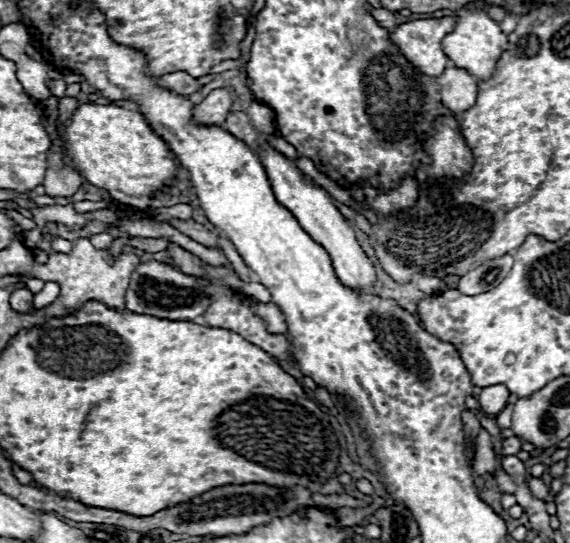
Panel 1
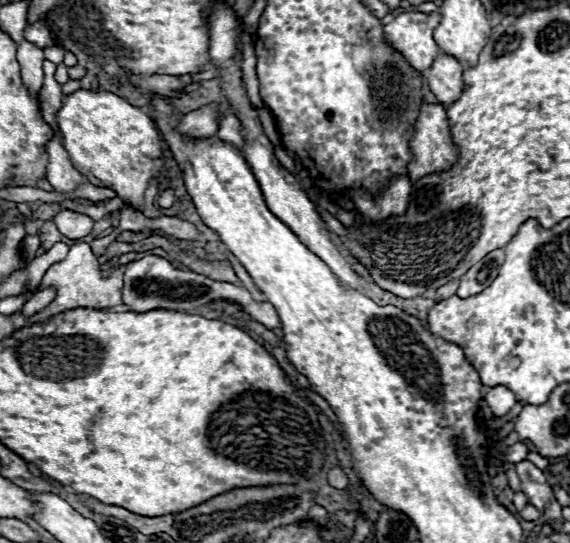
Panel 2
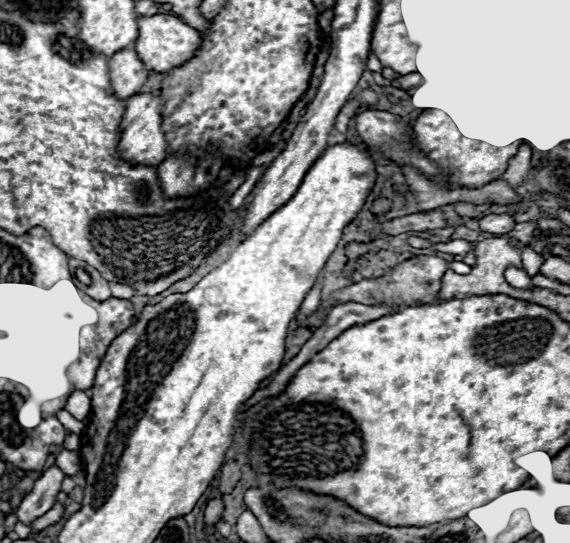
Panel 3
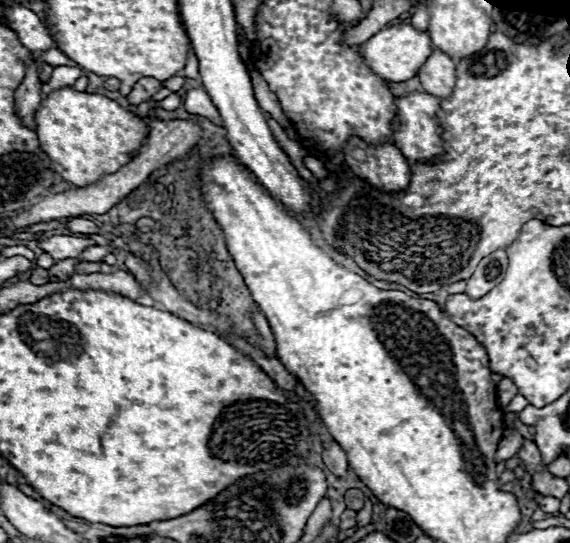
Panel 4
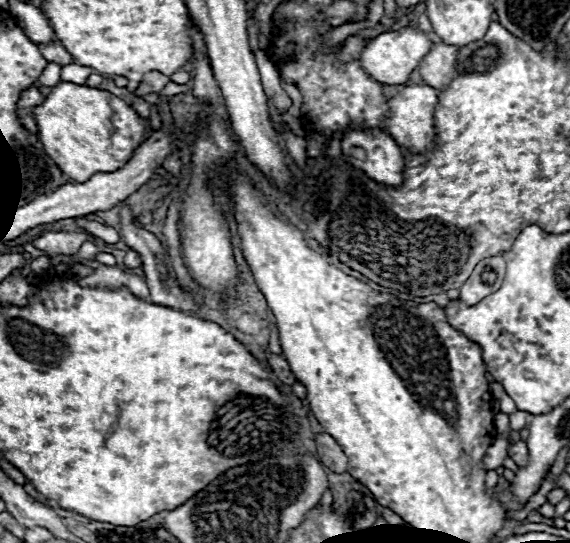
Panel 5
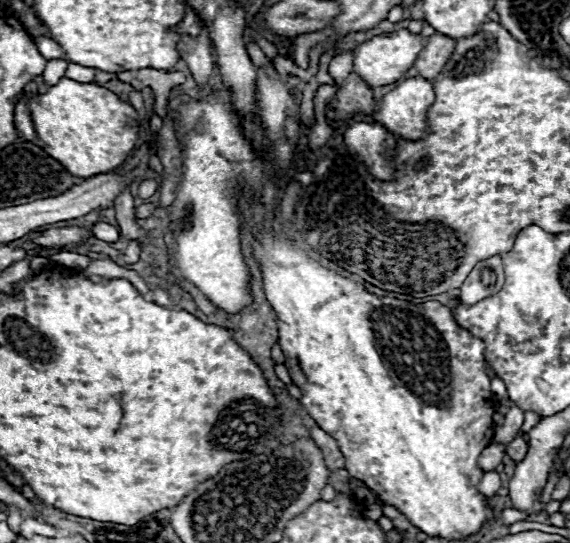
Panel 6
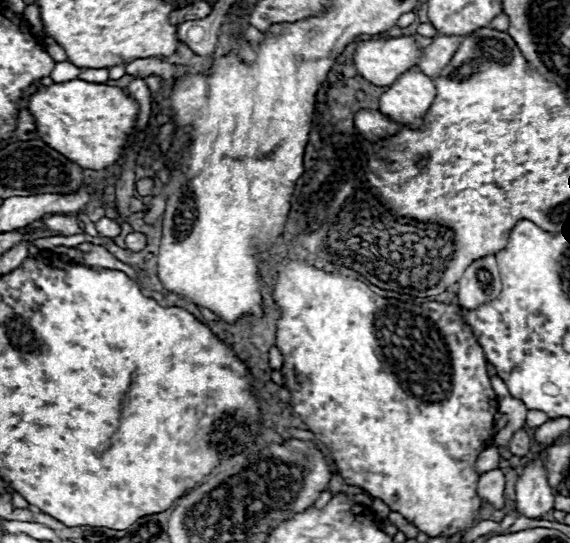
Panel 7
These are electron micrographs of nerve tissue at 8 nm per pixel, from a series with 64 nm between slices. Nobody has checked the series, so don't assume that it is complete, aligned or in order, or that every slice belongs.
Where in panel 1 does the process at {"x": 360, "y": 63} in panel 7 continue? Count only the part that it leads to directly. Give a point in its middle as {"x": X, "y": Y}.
{"x": 419, "y": 41}

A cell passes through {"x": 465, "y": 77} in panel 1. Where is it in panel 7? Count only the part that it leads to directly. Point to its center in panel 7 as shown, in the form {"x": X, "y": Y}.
{"x": 440, "y": 53}

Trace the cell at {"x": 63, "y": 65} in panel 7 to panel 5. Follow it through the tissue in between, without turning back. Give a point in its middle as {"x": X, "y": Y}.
{"x": 51, "y": 76}

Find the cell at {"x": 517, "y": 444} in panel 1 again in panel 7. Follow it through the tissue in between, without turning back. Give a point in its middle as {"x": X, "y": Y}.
{"x": 489, "y": 459}

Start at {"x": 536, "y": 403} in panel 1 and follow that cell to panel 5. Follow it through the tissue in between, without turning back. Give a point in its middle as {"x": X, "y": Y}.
{"x": 552, "y": 432}

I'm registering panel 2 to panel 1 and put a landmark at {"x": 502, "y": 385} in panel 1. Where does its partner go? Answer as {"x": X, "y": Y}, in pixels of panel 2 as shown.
{"x": 507, "y": 386}

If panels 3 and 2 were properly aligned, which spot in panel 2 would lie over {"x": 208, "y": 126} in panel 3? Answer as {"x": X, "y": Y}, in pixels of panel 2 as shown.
{"x": 364, "y": 136}

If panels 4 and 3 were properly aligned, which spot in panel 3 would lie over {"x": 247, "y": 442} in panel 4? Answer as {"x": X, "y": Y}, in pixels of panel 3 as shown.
{"x": 326, "y": 449}

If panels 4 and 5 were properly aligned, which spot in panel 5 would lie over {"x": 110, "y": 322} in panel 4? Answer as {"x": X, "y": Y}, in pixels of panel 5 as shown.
{"x": 108, "y": 325}

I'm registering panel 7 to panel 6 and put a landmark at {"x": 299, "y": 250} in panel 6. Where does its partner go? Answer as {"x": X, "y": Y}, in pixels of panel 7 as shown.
{"x": 304, "y": 247}

